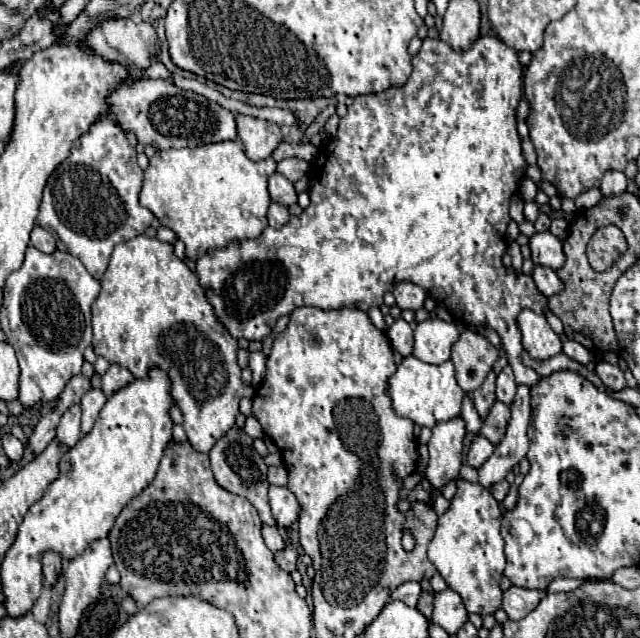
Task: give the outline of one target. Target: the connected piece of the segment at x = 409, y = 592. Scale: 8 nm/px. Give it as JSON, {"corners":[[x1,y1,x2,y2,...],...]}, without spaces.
{"corners":[[406,581,402,585,398,585,392,593,392,599,398,599,398,601,404,601,408,607,416,607,418,603,418,597,422,593,422,587,418,581]]}

